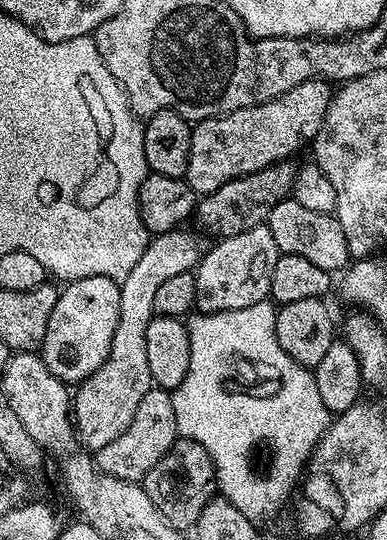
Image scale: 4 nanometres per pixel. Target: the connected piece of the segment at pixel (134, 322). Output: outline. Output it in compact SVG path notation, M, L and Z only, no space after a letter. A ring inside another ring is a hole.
M186 231L151 235L144 254L140 254L140 262L136 262L136 266L132 266L132 270L120 282L120 318L112 336L112 350L108 352L104 366L77 385L72 396L76 435L87 449L97 450L108 446L112 438L120 438L120 434L128 430L132 414L136 414L136 406L140 406L140 398L144 398L154 384L148 370L146 337L148 322L152 322L156 315L156 293L166 279L181 272L193 272L204 251L203 237L197 231Z

